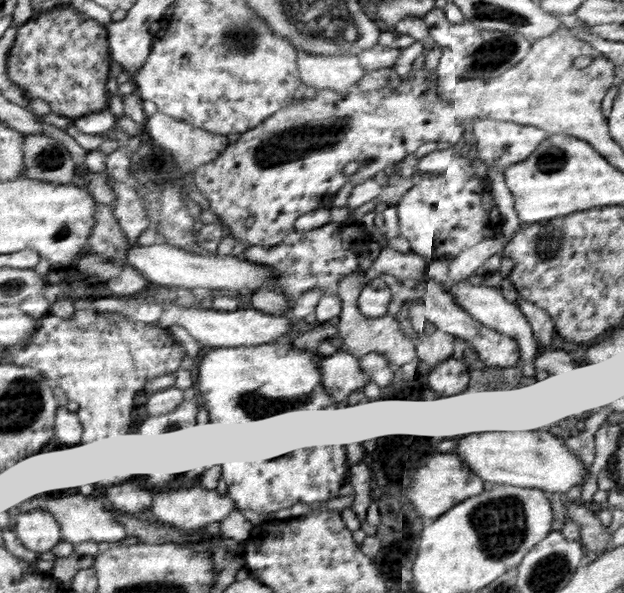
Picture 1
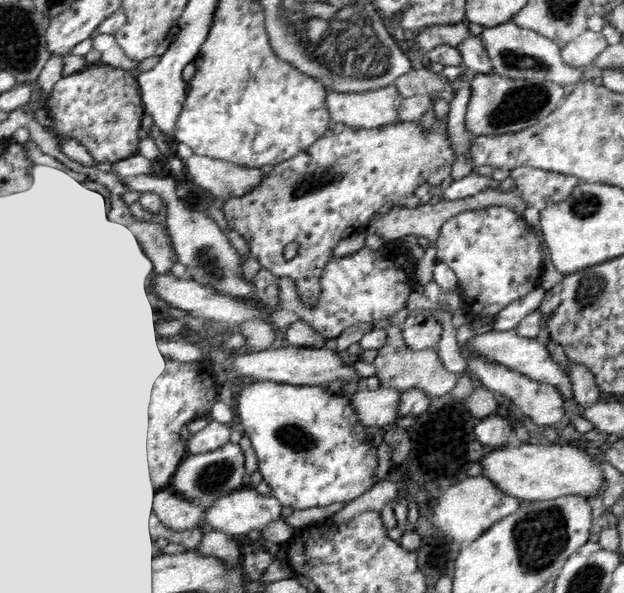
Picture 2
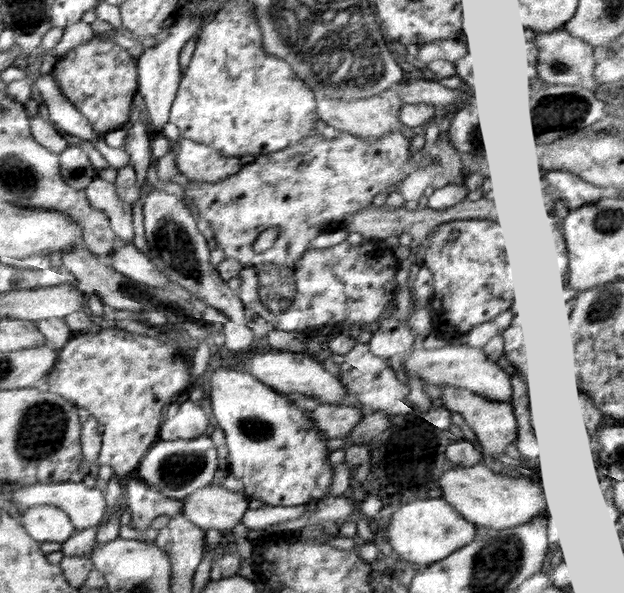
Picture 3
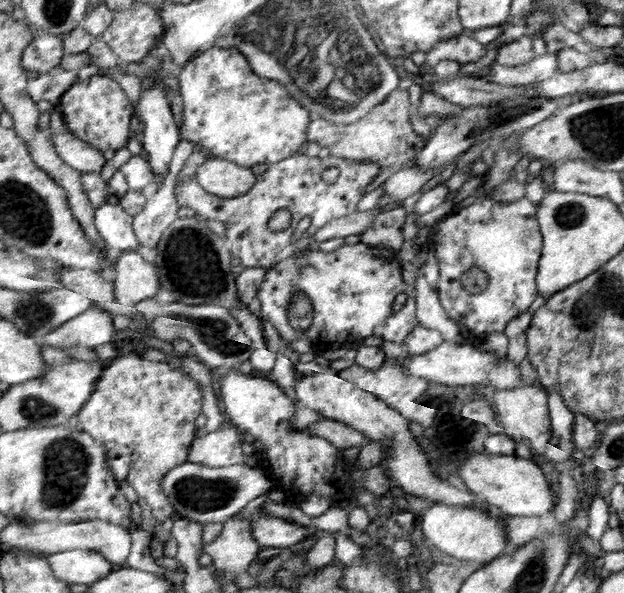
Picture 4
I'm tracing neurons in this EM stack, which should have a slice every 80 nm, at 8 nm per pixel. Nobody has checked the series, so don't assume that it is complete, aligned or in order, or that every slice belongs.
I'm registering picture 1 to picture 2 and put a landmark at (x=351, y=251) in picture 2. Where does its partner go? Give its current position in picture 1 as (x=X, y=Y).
(x=314, y=221)

